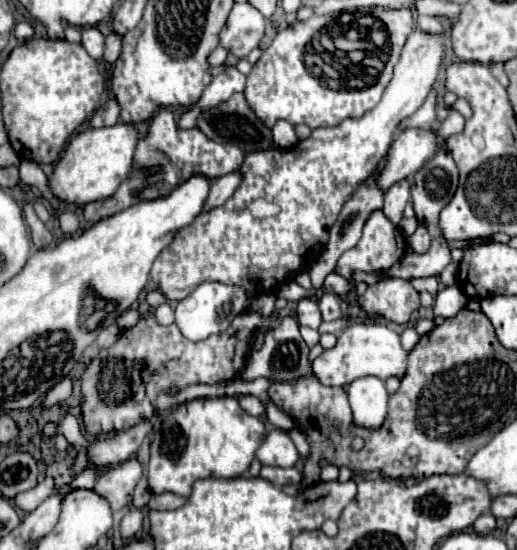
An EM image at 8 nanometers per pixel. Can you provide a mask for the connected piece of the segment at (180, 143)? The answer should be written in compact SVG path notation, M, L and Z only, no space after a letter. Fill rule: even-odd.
M159 110L155 118L151 120L149 132L145 138L139 140L135 150L135 170L149 168L149 166L161 166L161 172L157 176L149 178L147 190L143 190L143 198L157 198L169 194L175 186L185 182L193 174L205 174L209 178L225 176L227 172L239 170L243 164L243 152L233 144L219 144L209 138L205 138L197 128L181 130L175 126L173 114L169 110Z

